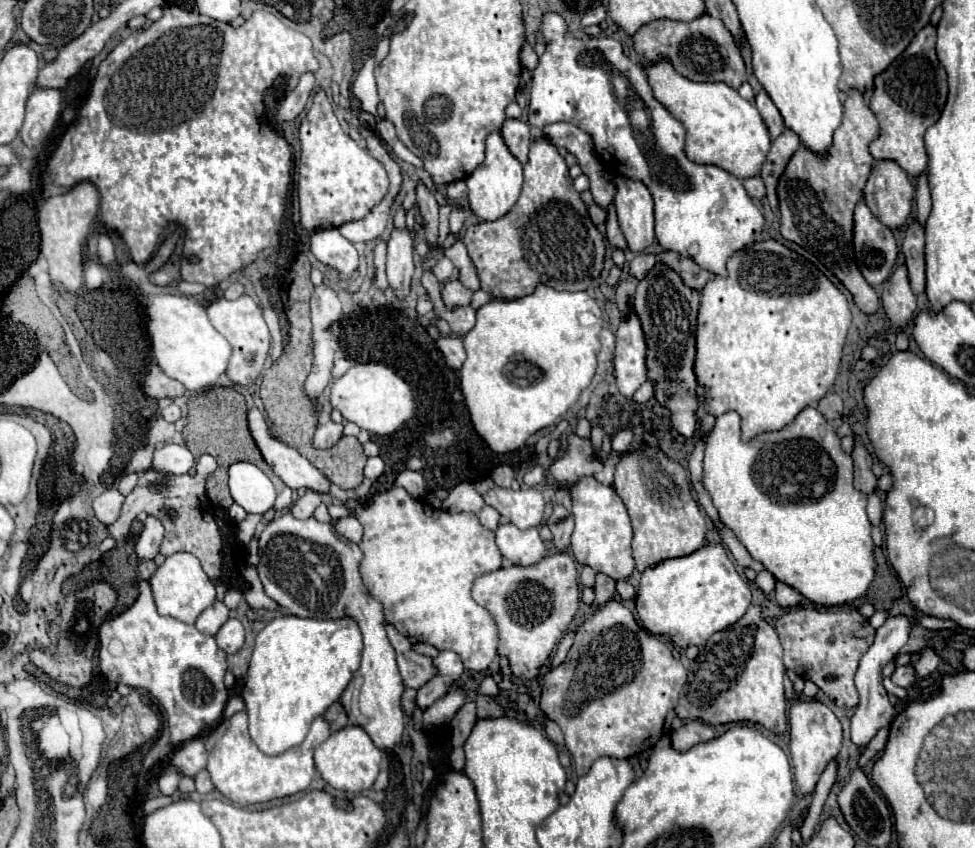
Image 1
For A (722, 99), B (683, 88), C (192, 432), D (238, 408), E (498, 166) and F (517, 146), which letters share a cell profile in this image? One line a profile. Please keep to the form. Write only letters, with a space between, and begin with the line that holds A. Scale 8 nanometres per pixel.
A B
C D
E
F

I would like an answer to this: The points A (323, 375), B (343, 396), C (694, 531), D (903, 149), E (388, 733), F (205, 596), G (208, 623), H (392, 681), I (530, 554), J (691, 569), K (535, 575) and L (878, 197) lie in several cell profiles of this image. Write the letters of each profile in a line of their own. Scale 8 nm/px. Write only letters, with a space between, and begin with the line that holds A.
A
B
C
D
E H
F
G
I
J
K
L

